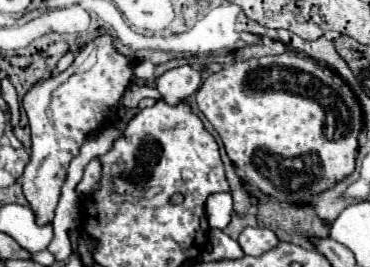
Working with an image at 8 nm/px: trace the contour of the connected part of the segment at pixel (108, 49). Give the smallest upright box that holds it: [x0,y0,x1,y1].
[21,34,133,224]

